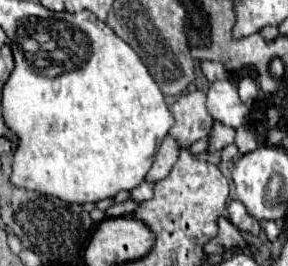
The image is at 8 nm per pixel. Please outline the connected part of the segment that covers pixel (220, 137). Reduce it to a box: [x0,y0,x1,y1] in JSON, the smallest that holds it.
[207,123,235,153]

